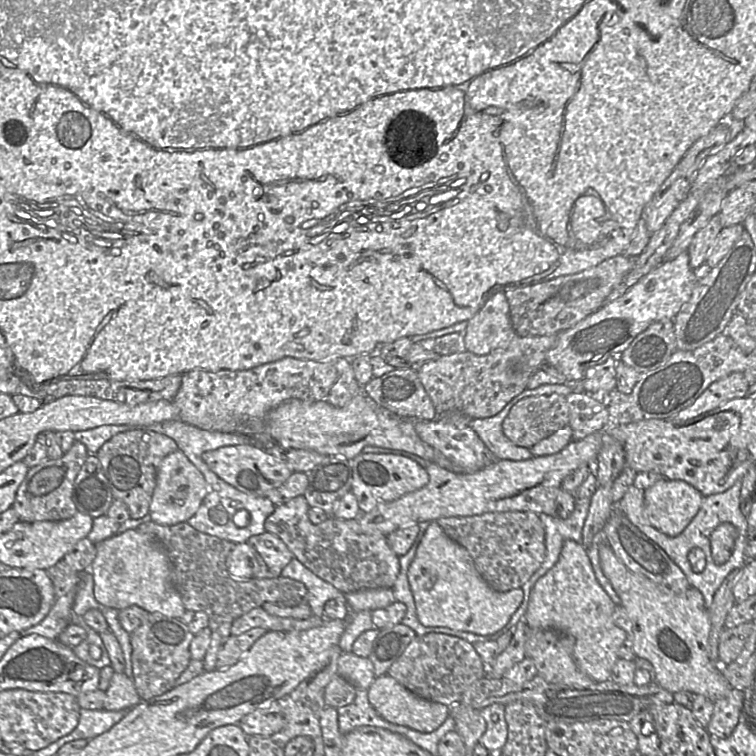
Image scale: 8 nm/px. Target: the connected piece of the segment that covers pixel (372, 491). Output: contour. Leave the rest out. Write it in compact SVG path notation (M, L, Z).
M360 453L351 460L351 491L361 513L368 513L379 504L394 501L405 494L423 488L429 482L427 470L414 460L403 455Z

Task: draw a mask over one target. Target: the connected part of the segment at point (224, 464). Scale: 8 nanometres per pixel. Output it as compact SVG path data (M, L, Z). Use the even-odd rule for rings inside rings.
M256 444L220 447L205 452L202 460L226 483L243 493L261 497L265 497L270 490L280 487L293 473L285 460Z

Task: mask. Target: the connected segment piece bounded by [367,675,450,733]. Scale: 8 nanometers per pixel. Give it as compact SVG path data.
M389 675L376 677L367 689L368 699L378 714L386 721L408 727L423 733L429 733L440 727L450 714L450 707L424 699Z

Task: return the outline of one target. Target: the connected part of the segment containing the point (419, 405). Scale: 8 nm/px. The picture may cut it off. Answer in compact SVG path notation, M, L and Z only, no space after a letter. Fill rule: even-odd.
M415 367L395 368L380 377L373 377L363 386L363 392L398 416L416 421L436 419L435 407Z

